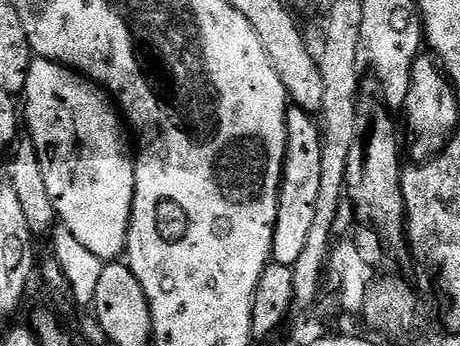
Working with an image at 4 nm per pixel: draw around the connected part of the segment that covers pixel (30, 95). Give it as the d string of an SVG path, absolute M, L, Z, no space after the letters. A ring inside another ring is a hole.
M43 59L33 60L30 71L26 75L26 87L22 94L22 117L28 120L27 136L34 143L38 151L38 159L42 163L42 179L46 179L46 191L50 191L50 199L54 203L59 224L69 229L71 235L78 239L78 243L86 247L91 254L96 255L103 263L112 263L125 256L128 247L128 224L132 214L132 204L134 203L134 183L136 182L136 162L133 150L128 150L128 141L124 138L126 125L118 112L117 106L111 97L100 88L99 85L88 80L87 77L69 69L66 65L60 65L56 61L45 61Z

